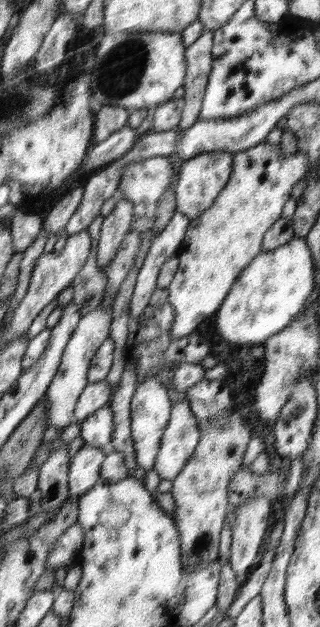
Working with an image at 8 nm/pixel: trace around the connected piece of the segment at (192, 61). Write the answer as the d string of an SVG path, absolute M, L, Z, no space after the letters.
M203 32L194 44L187 48L187 80L184 83L184 107L175 130L186 130L198 119L203 105L205 88L212 68L213 33Z

